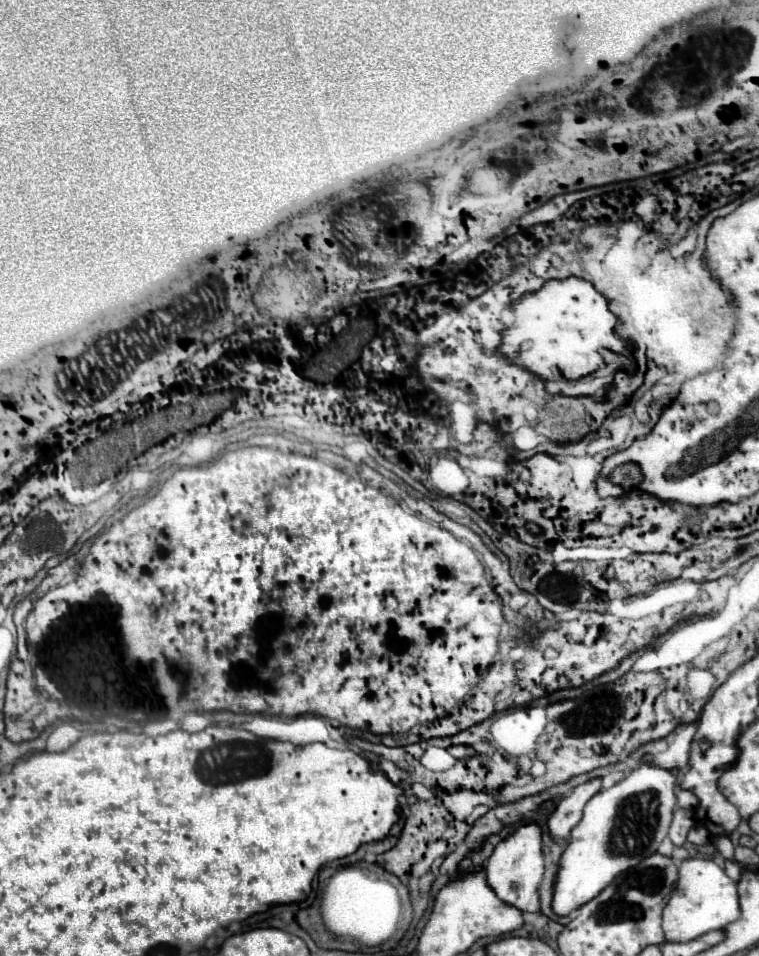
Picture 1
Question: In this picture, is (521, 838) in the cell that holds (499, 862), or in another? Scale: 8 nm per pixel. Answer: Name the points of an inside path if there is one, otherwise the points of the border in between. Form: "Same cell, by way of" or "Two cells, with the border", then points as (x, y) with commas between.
Same cell, by way of (512, 852)

